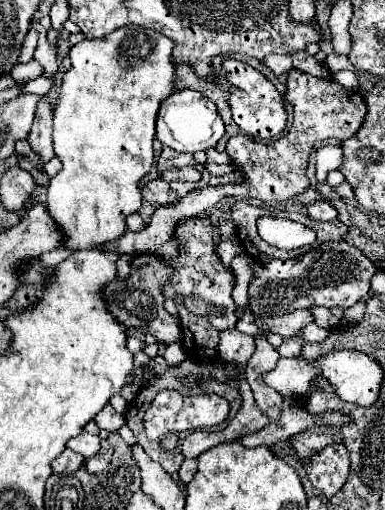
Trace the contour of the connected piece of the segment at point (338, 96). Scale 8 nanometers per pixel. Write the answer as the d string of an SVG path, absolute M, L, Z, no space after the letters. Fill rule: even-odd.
M292 69L288 73L286 99L294 107L294 121L292 121L290 131L272 143L258 143L246 135L230 137L230 141L226 143L226 153L230 155L232 163L238 165L238 169L244 173L246 183L209 186L200 191L186 193L186 197L182 201L178 201L180 209L186 217L198 217L198 215L202 215L202 211L212 208L224 197L232 197L232 195L256 197L262 201L284 201L284 199L290 199L302 191L306 191L310 187L310 179L306 177L308 157L310 157L310 151L314 149L314 145L322 143L330 137L340 139L340 141L350 139L360 129L364 115L366 115L366 105L358 91L346 89L330 79L318 79L308 74L307 83L305 83L304 76L306 73L302 73L298 69Z

